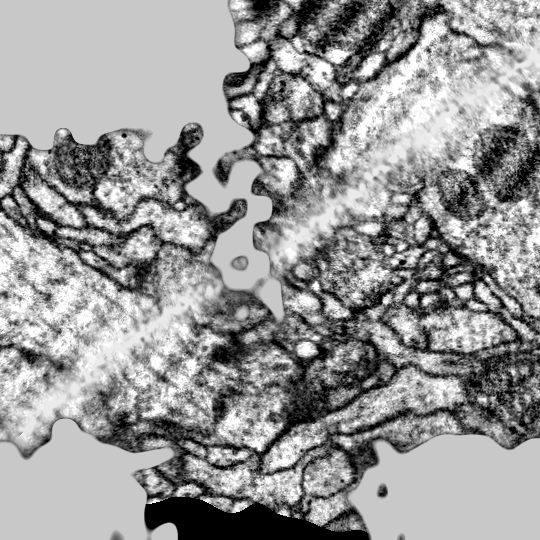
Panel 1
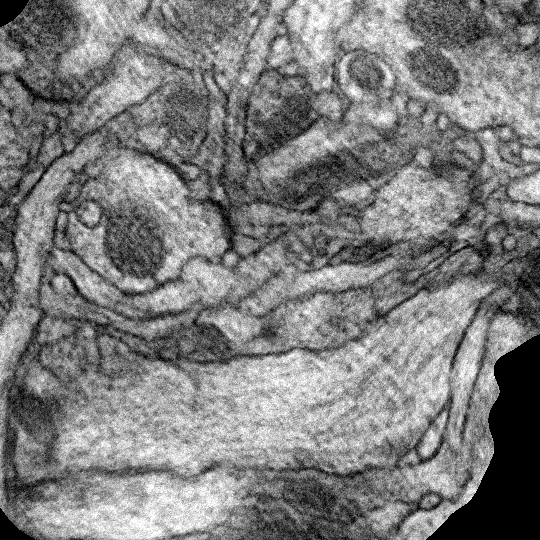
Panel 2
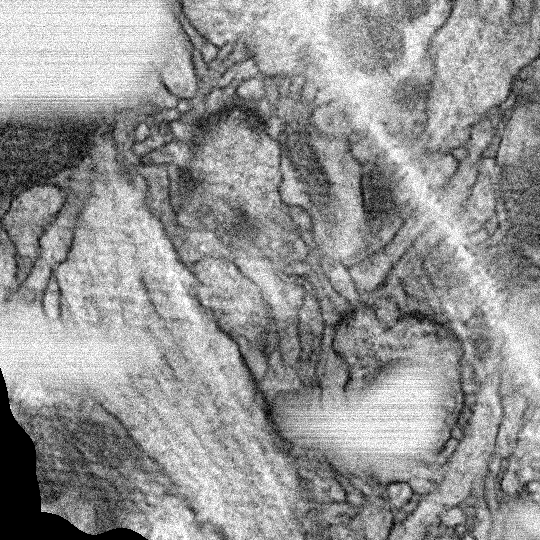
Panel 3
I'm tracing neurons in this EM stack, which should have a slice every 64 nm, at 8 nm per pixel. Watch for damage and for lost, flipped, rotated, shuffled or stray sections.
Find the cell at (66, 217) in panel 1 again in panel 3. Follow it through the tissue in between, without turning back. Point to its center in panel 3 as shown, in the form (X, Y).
(422, 479)

